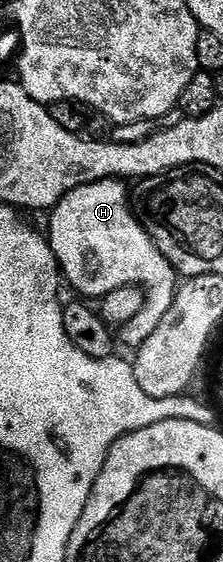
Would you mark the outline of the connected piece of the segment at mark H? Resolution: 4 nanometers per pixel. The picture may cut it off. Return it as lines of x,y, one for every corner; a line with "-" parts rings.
112,178
80,185
68,192
51,210
46,240
54,251
67,288
69,285
74,292
81,293
84,296
81,298
99,299
110,295
110,291
131,285
143,288
144,306
127,325
128,334
124,337
126,344
136,347
150,339
166,311
170,311
178,288
178,274
137,220
125,185

